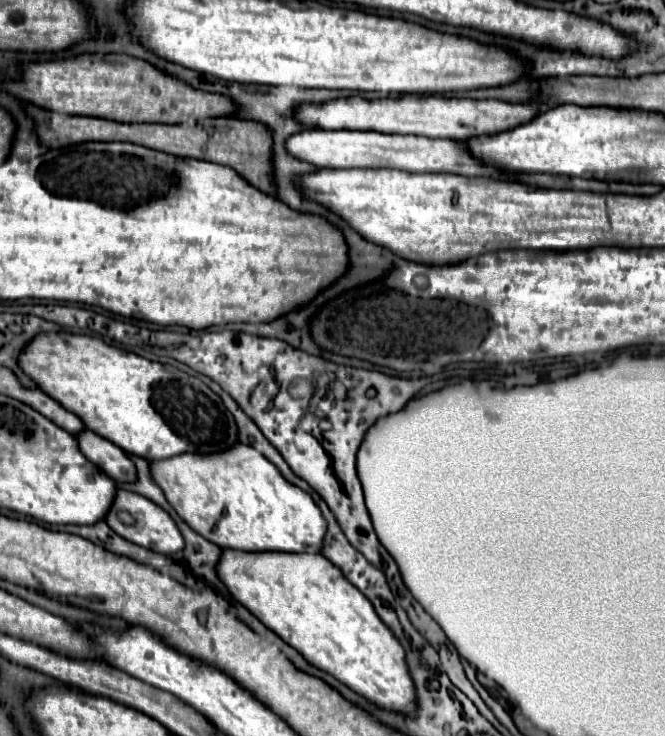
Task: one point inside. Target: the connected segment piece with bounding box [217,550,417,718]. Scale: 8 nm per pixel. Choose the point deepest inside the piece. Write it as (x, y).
(304, 599)

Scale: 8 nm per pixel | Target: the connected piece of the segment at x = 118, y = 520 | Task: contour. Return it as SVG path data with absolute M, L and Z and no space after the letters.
M117 490L117 496L115 496L115 502L107 514L107 520L105 520L119 536L127 538L129 542L135 542L137 546L143 546L143 548L149 548L153 552L159 552L159 554L173 554L173 552L179 552L183 550L183 536L179 534L179 528L175 526L173 518L161 508L157 506L155 502L135 494L135 492L129 492L129 490Z

